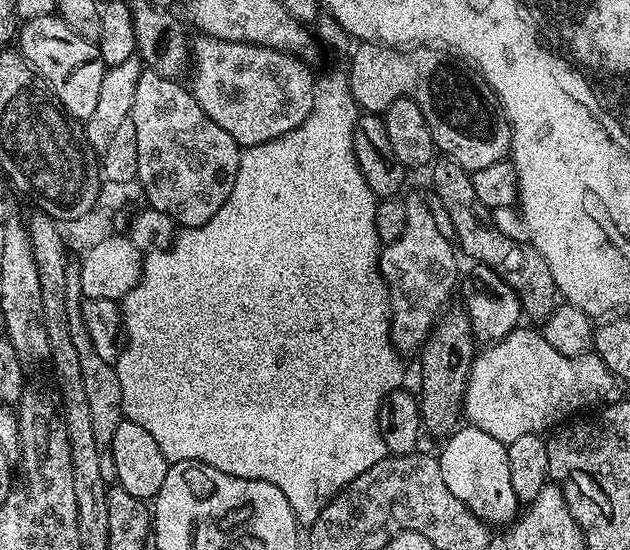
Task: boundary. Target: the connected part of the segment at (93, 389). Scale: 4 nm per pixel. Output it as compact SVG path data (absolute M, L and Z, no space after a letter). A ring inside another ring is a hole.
M71 272L67 275L67 311L69 312L69 336L73 336L73 348L77 348L77 360L81 360L81 376L85 380L85 393L89 399L89 409L93 416L93 436L97 440L97 448L101 456L101 476L104 482L115 482L115 469L113 468L113 432L117 432L117 424L124 422L123 405L121 404L121 380L117 380L117 372L112 363L101 360L97 356L97 348L90 339L86 330L85 320L82 316L84 302L83 288L78 273Z

